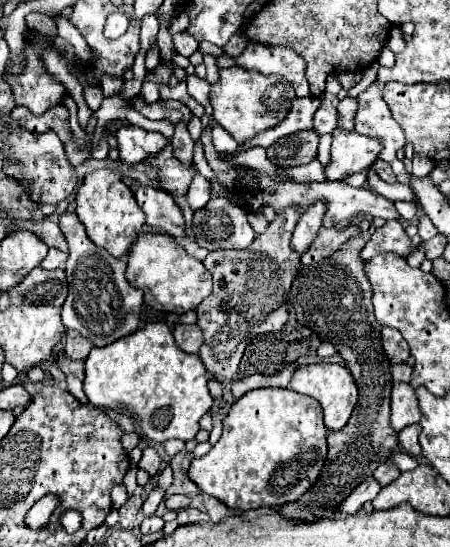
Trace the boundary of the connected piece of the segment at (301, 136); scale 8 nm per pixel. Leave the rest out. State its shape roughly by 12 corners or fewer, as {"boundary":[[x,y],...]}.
{"boundary":[[298,131],[270,145],[276,165],[306,165],[316,159],[320,137]]}

